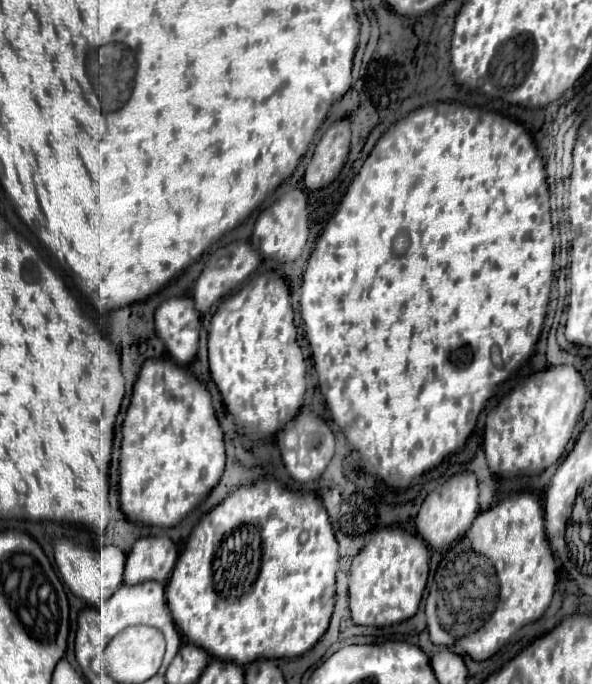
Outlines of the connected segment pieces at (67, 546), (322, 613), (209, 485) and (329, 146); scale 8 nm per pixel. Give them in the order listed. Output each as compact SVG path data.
M57 537L53 541L55 545L55 563L61 571L61 577L65 581L65 585L83 601L87 601L89 605L97 605L105 599L109 599L109 595L113 595L113 591L123 583L123 565L125 565L125 553L115 547L115 545L103 545L97 549L91 547L83 547L67 537Z
M259 479L251 485L241 485L237 487L233 493L229 493L217 507L213 507L191 531L183 553L179 555L173 573L167 581L167 605L169 611L173 615L173 621L177 625L177 629L181 631L181 635L209 651L213 657L217 659L229 659L235 661L239 665L247 665L251 661L257 659L277 659L277 657L299 657L301 653L309 651L319 639L321 635L327 631L329 627L329 619L333 613L333 605L335 605L335 573L337 573L337 561L339 561L339 553L337 553L337 541L333 535L333 527L329 523L329 515L327 509L321 501L321 497L317 493L295 493L295 491L285 491L285 487L275 481L275 479Z
M147 359L123 421L119 499L127 519L173 527L219 483L225 467L223 431L207 387L173 359Z
M347 117L335 121L321 137L305 171L305 187L319 189L329 185L341 171L351 141L351 121Z

